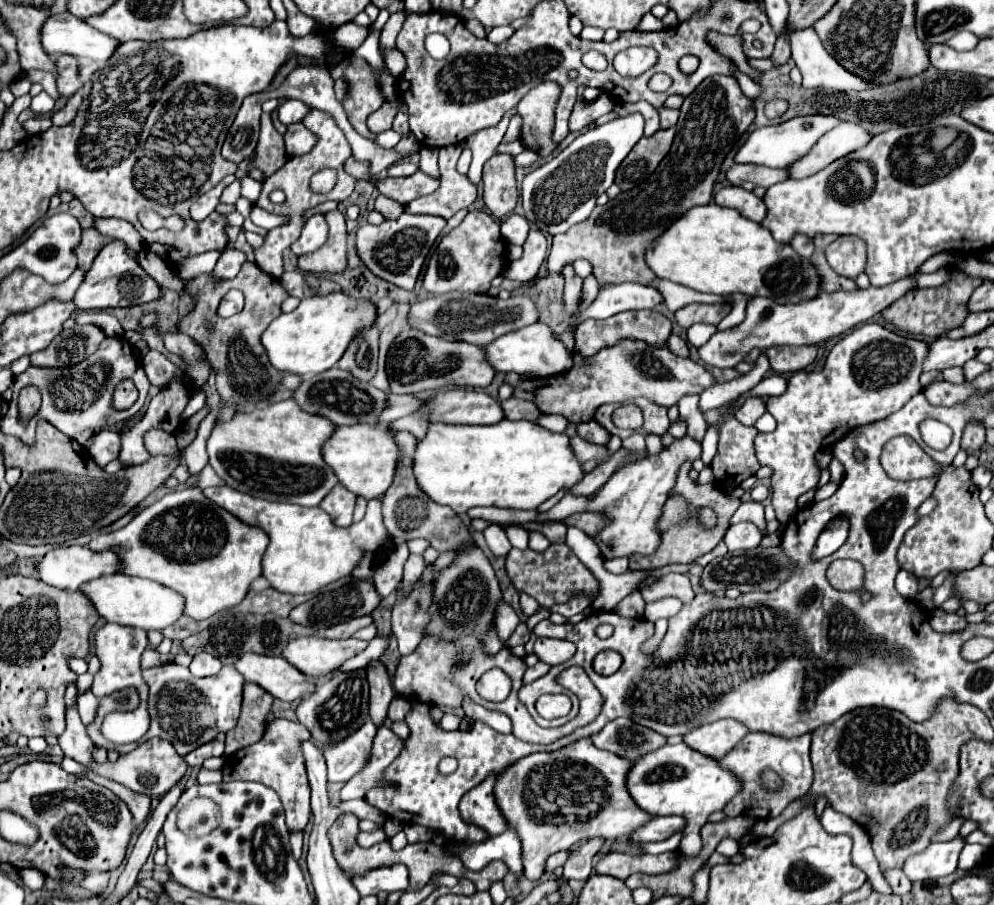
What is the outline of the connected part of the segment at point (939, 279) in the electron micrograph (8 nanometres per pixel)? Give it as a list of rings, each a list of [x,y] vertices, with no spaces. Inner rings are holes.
[[[948,267],[938,269],[936,273],[916,273],[914,275],[918,287],[938,287],[938,285],[946,283],[946,277],[948,277]]]

